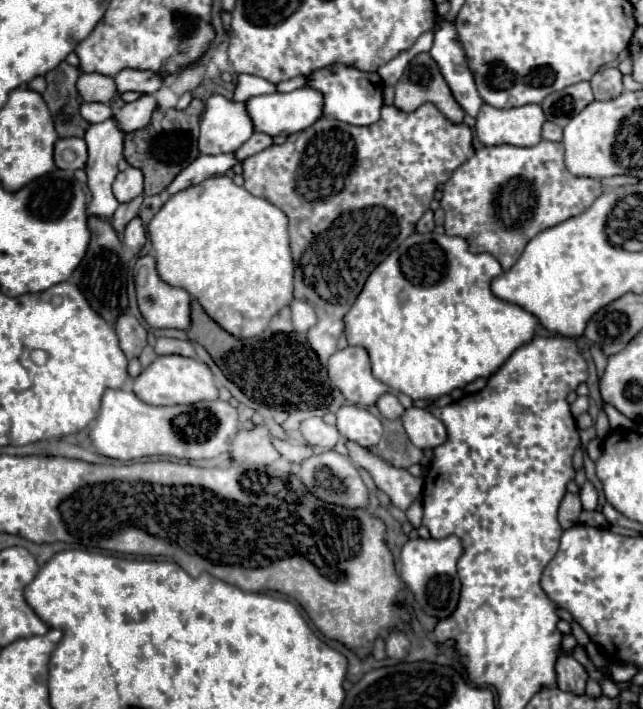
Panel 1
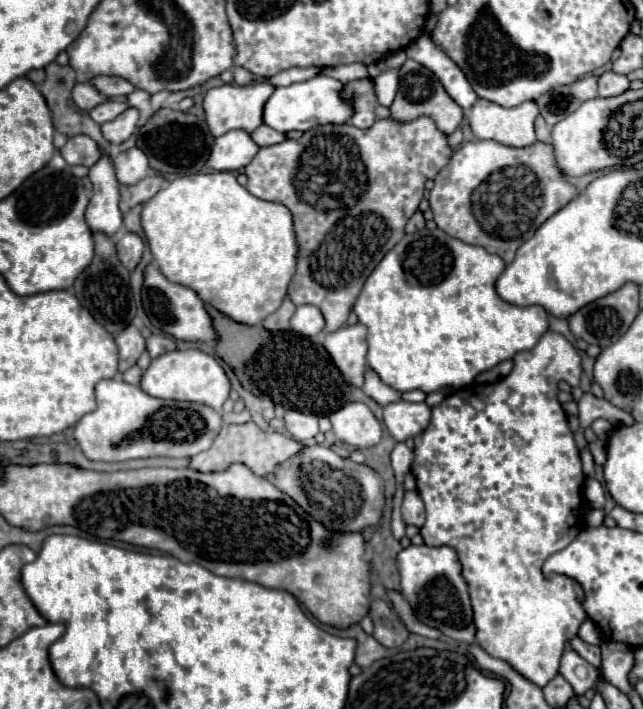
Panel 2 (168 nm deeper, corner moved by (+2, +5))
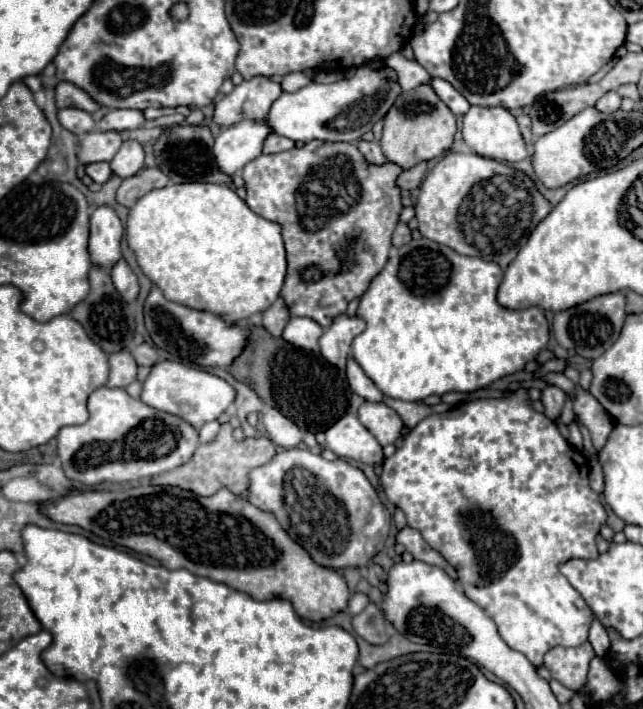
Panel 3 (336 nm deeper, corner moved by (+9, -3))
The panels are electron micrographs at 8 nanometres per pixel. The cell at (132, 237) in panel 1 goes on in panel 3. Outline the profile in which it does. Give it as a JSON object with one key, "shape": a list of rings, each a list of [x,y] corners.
{"shape":[[[119,259],[119,263],[115,263],[115,267],[111,267],[111,277],[113,277],[113,285],[123,295],[123,299],[129,303],[135,301],[135,297],[139,293],[139,283],[137,283],[137,275],[133,273],[133,269],[129,267],[129,263],[125,259]]]}

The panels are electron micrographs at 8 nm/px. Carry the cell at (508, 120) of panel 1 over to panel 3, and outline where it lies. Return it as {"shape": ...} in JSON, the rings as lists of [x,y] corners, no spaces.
{"shape":[[[471,107],[465,115],[463,115],[463,139],[465,143],[479,155],[489,157],[489,159],[497,159],[497,161],[507,161],[507,163],[515,163],[527,157],[527,149],[525,149],[525,141],[521,137],[519,125],[515,115],[511,115],[507,109],[503,107],[493,107],[493,109],[485,109],[485,107]]]}

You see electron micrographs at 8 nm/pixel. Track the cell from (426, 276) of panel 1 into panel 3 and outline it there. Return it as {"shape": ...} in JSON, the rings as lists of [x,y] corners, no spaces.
{"shape":[[[425,237],[393,249],[387,265],[371,279],[359,301],[357,317],[363,319],[367,327],[355,337],[351,357],[385,397],[401,401],[421,401],[429,395],[443,395],[449,391],[467,393],[491,385],[507,373],[521,371],[525,363],[533,361],[547,345],[549,325],[539,307],[511,311],[497,303],[495,293],[501,275],[503,271],[497,263],[459,255],[451,247],[443,247]]]}

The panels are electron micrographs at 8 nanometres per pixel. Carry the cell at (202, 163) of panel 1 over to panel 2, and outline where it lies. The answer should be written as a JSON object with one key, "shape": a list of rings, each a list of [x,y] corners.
{"shape":[[[232,129],[226,135],[216,137],[208,167],[214,171],[238,171],[246,167],[258,153],[258,145],[244,129]]]}

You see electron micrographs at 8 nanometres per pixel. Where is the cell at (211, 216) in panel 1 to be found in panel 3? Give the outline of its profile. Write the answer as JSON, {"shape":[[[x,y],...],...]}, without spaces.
{"shape":[[[187,181],[149,191],[131,207],[127,219],[129,247],[135,251],[141,271],[165,293],[165,297],[191,309],[223,315],[227,323],[245,321],[255,313],[263,313],[279,297],[287,273],[281,231],[279,223],[253,213],[229,185],[203,181]]]}

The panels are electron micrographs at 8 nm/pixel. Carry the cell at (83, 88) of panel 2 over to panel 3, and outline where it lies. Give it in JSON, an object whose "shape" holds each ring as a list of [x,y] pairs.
{"shape":[[[65,107],[57,113],[59,123],[69,129],[71,133],[83,133],[83,131],[91,131],[95,127],[95,121],[91,117],[91,113],[83,111],[83,109],[75,109],[75,107]]]}

